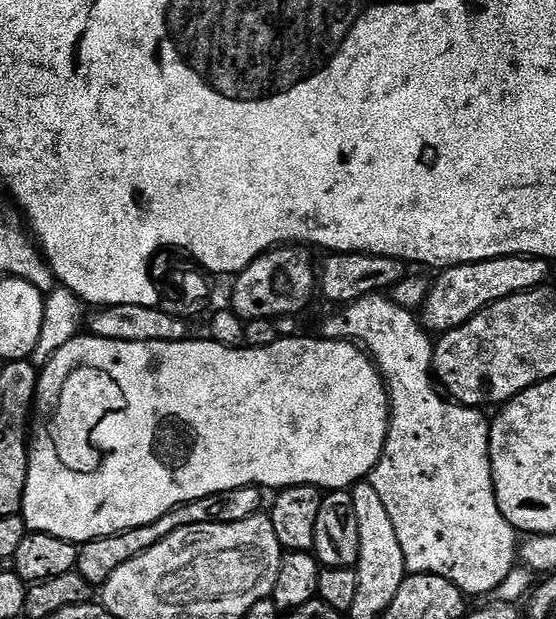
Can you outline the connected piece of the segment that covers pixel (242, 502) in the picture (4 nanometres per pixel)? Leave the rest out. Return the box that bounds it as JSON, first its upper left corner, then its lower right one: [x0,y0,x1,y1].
[75,486,263,586]

